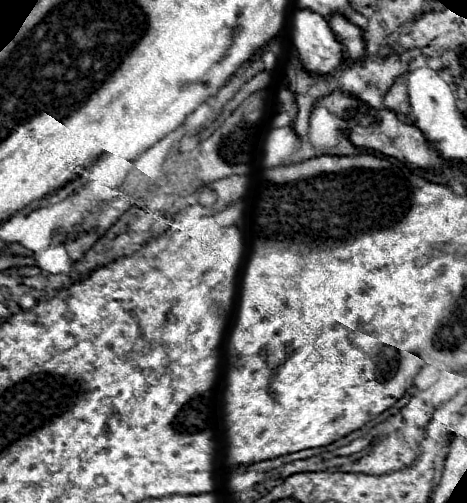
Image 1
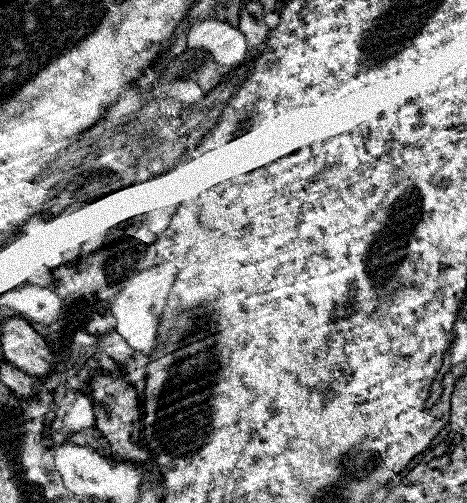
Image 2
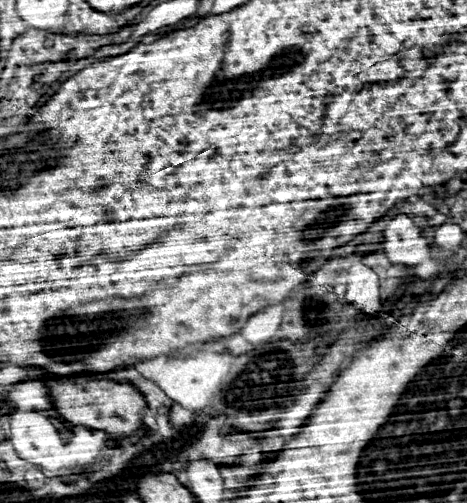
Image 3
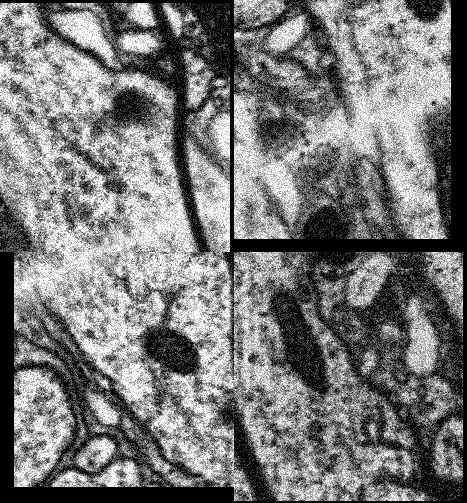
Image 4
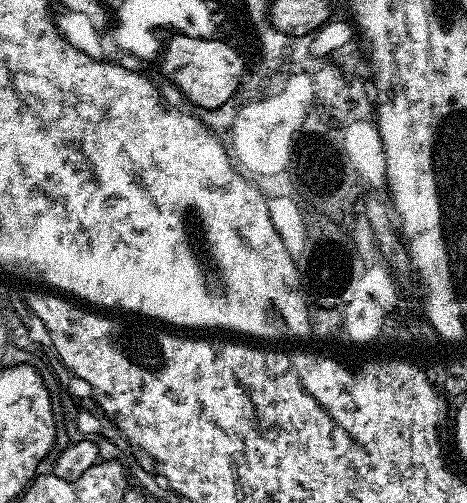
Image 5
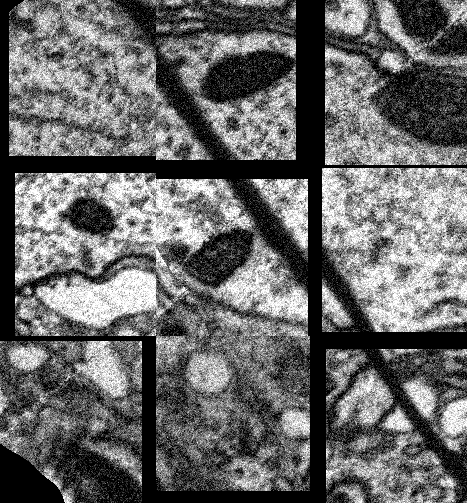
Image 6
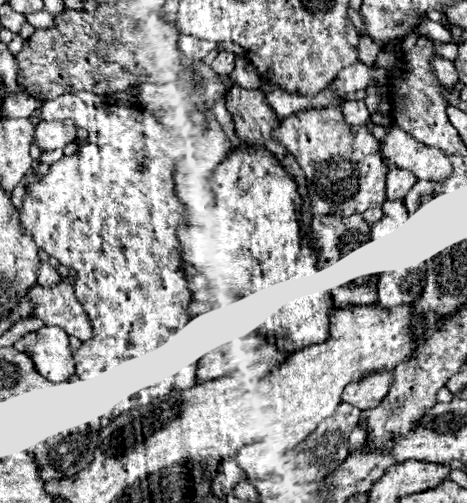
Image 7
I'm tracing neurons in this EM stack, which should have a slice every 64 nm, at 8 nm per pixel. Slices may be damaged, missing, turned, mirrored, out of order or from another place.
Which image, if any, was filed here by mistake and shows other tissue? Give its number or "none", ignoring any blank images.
7

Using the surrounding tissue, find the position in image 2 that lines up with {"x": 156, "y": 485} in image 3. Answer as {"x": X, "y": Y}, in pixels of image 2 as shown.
{"x": 30, "y": 353}

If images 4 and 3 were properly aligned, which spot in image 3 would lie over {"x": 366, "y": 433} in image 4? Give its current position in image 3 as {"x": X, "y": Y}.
{"x": 433, "y": 158}

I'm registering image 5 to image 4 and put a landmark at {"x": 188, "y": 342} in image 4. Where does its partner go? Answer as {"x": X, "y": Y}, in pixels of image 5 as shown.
{"x": 166, "y": 345}

